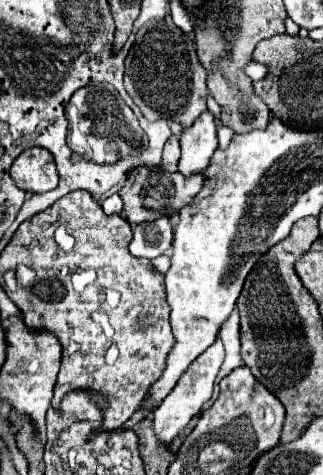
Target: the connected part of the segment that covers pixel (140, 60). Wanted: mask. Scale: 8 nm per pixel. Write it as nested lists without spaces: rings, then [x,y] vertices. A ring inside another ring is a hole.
[[[165,17],[161,21],[151,21],[149,25],[143,25],[137,31],[135,43],[133,43],[133,47],[125,59],[125,89],[149,121],[171,119],[171,121],[181,123],[183,129],[187,129],[207,109],[207,105],[205,105],[205,101],[207,101],[205,69],[201,67],[201,63],[197,59],[193,41],[173,25],[171,17]]]

